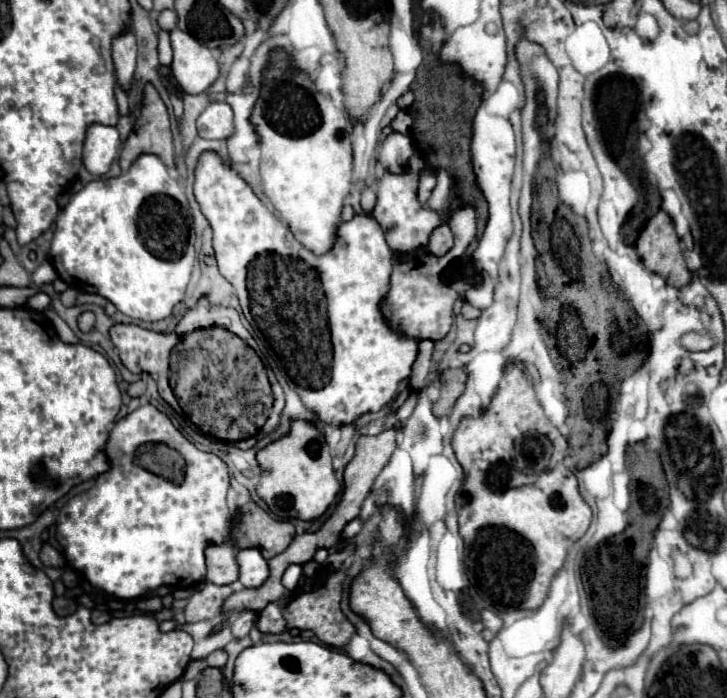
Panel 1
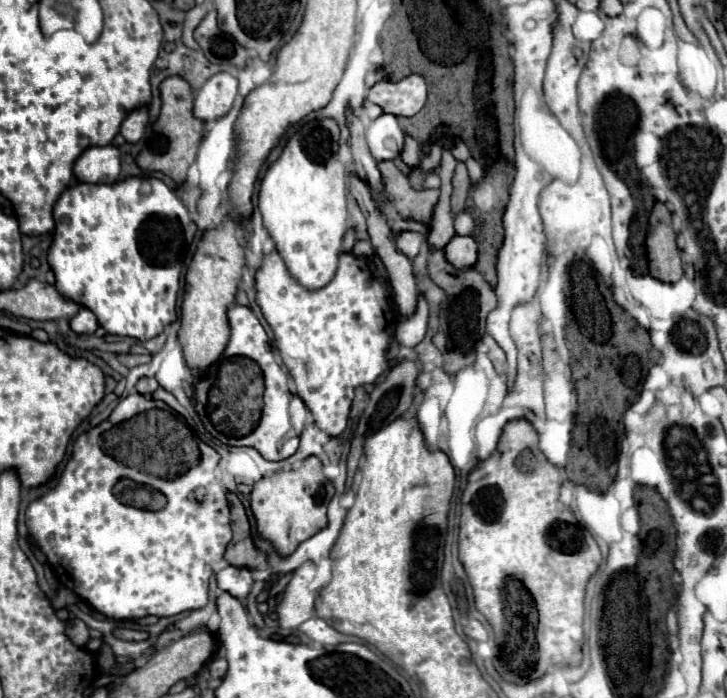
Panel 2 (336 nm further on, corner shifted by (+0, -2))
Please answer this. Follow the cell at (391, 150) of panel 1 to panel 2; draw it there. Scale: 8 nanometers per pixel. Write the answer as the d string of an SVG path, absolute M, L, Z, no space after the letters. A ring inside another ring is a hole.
M383 113L379 115L367 129L367 145L375 161L395 159L403 151L405 133L395 115Z

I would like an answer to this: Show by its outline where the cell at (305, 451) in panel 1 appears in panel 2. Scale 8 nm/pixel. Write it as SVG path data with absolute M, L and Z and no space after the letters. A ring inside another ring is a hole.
M317 457L305 459L297 471L279 471L263 477L251 491L251 511L255 515L257 533L267 539L281 557L291 555L299 543L327 527L327 505L333 493L335 489L331 481L323 477L323 465Z

